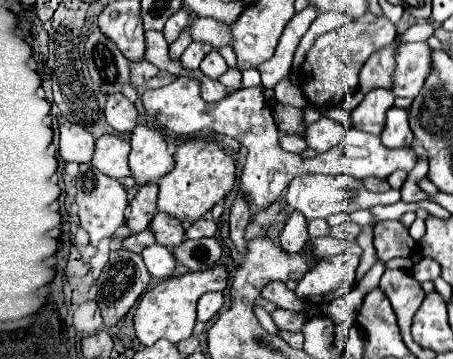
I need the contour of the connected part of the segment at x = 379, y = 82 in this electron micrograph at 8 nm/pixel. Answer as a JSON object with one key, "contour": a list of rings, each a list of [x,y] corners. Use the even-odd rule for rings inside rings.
{"contour":[[[395,38],[393,44],[381,48],[367,60],[363,66],[363,72],[359,76],[359,92],[367,94],[373,88],[391,88],[393,72],[395,72],[395,52],[401,44],[399,38]]]}

